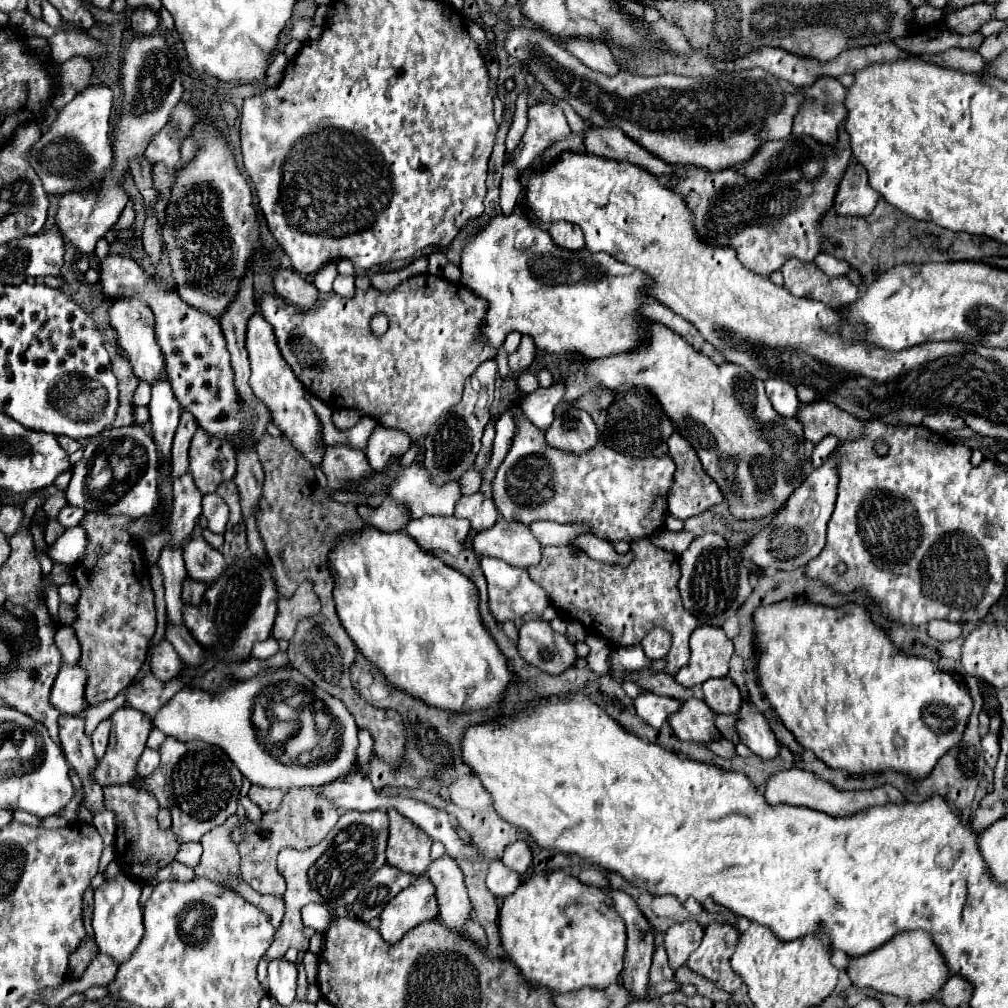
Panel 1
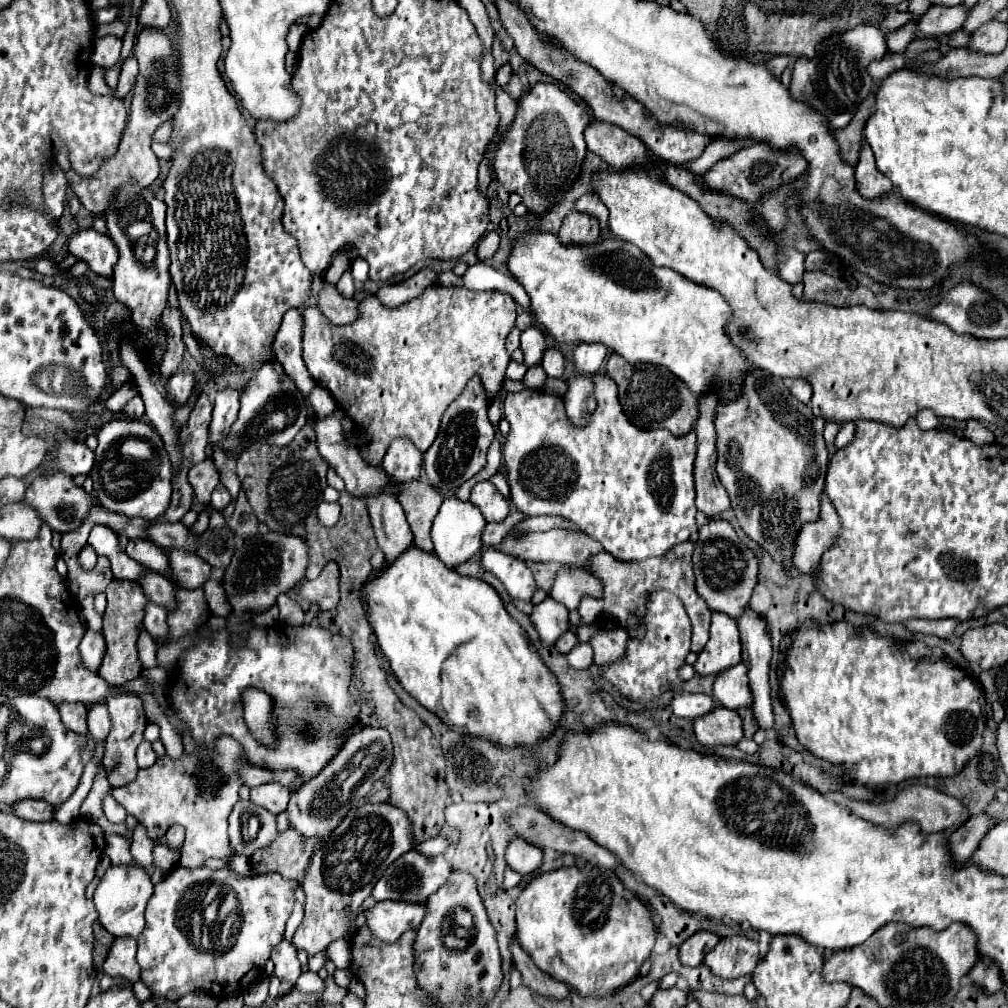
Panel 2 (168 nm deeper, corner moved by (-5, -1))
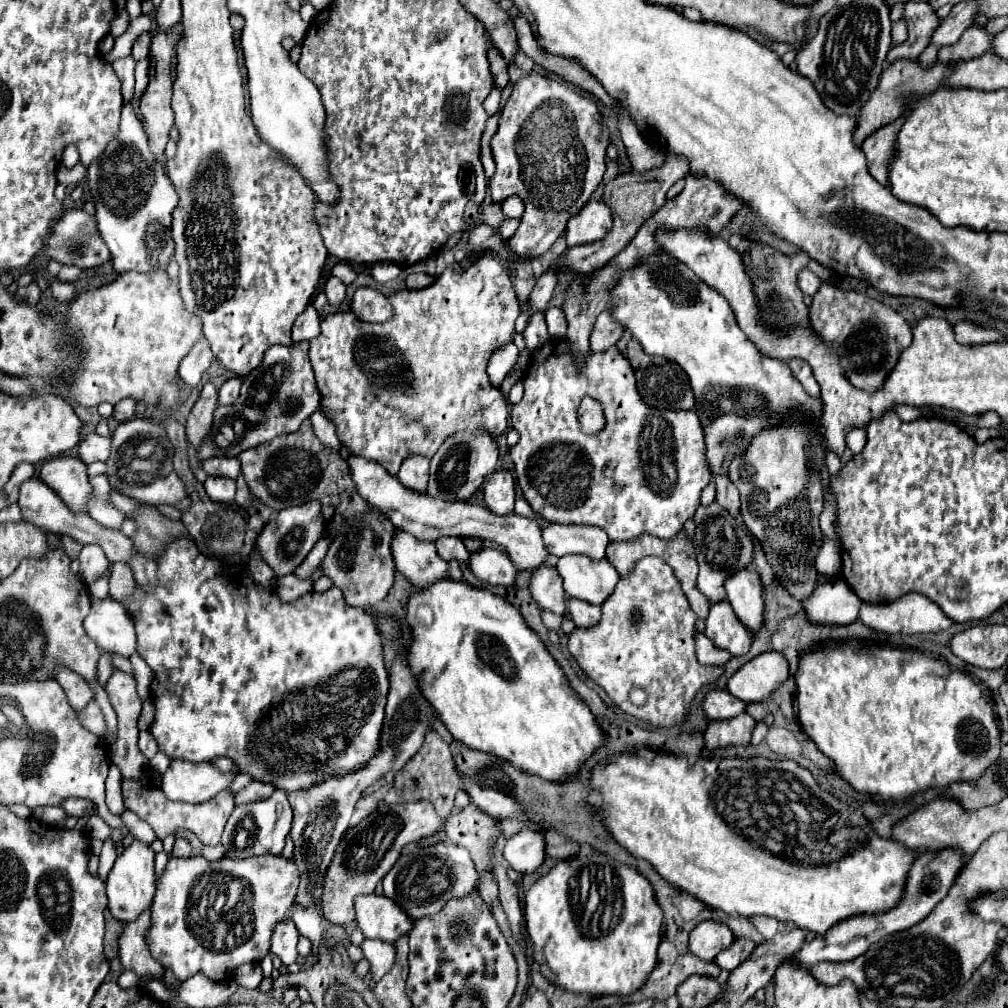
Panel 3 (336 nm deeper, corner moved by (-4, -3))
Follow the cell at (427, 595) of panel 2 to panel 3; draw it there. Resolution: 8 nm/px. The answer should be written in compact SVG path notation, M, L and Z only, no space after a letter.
M441 579L425 589L413 587L405 619L411 627L407 653L409 665L421 679L423 695L457 741L477 751L507 759L525 773L553 783L563 783L577 775L579 767L605 745L607 735L591 709L569 685L565 673L545 649L537 633L503 597L485 589L475 589L467 583Z

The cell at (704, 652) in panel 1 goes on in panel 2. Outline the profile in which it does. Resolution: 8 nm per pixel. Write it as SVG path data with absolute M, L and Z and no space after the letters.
M712 613L710 623L710 639L704 647L704 651L698 655L698 661L694 663L696 675L718 675L734 665L738 665L740 659L740 641L738 641L738 627L736 621L722 615Z

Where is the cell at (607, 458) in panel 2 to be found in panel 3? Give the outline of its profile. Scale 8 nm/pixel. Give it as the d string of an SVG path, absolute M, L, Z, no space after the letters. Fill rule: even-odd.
M565 337L559 339L549 339L549 343L545 343L545 347L537 349L531 355L531 363L527 367L527 373L523 377L523 385L525 385L525 395L521 399L521 403L511 407L511 427L519 433L519 441L517 445L513 445L509 449L509 457L515 463L515 473L517 473L517 483L525 495L525 499L529 501L529 505L549 523L581 523L581 525L597 525L601 529L605 529L609 533L611 541L627 541L627 539L635 539L641 533L651 533L657 535L661 539L673 539L681 527L685 525L687 519L691 519L699 507L699 497L701 491L709 485L709 481L713 479L707 463L705 463L705 441L703 441L703 429L701 423L697 419L695 411L669 411L669 409L655 409L649 407L639 391L637 391L637 379L633 375L633 365L629 363L629 359L625 359L625 355L617 349L617 347L609 347L609 351L589 351L587 355L577 355L571 349L571 343ZM583 359L583 365L577 367L577 361ZM585 395L595 397L597 401L601 401L603 409L605 409L605 419L607 425L603 431L595 433L595 435L585 435L579 427L579 419L577 419L577 407L581 403L581 399ZM615 483L623 483L623 491L615 491Z

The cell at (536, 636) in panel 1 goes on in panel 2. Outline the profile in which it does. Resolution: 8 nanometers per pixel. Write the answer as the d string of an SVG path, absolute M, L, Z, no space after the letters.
M552 597L544 599L534 607L530 621L534 623L540 635L540 641L546 649L552 649L554 643L570 629L568 611L560 603L556 603Z

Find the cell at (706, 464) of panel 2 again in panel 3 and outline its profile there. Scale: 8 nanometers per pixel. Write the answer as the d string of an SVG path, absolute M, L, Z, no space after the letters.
M715 475L715 483L717 483L717 499L715 501L721 503L721 507L725 507L733 517L739 515L741 501L739 501L737 487L725 475Z

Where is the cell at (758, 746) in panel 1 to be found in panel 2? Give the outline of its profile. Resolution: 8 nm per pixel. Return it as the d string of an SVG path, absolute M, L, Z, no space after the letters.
M746 607L742 617L738 619L738 629L740 629L740 639L742 639L742 663L748 667L748 679L750 679L750 689L752 689L752 705L750 705L752 721L760 731L770 731L774 727L770 683L768 683L768 665L770 665L770 657L772 657L770 637L768 637L762 617L756 615L754 611L750 611L750 607Z

